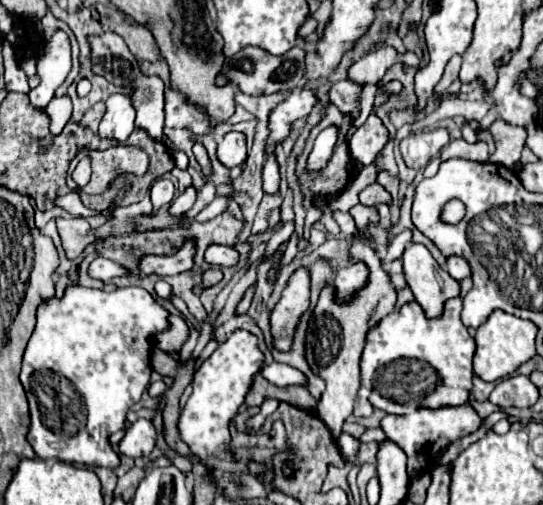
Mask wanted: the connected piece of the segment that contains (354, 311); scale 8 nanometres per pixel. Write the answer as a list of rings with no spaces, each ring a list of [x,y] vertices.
[[[358,204],[358,206],[350,208],[350,214],[352,214],[352,218],[356,222],[356,228],[358,228],[358,232],[352,236],[350,248],[348,248],[350,264],[362,262],[362,264],[368,266],[368,272],[370,272],[368,274],[368,284],[364,288],[360,288],[360,292],[356,292],[356,296],[352,296],[352,300],[348,300],[348,304],[338,304],[336,302],[332,282],[328,282],[324,286],[324,290],[320,292],[320,304],[314,308],[314,324],[316,324],[314,328],[316,328],[316,334],[324,334],[324,332],[320,332],[322,328],[318,328],[318,320],[320,320],[320,324],[330,326],[330,328],[326,328],[326,332],[338,332],[340,338],[338,340],[334,340],[334,338],[324,340],[324,336],[322,338],[316,336],[314,352],[310,348],[310,354],[308,354],[310,370],[326,382],[326,390],[324,390],[320,402],[318,402],[318,416],[328,426],[328,430],[332,432],[334,438],[340,436],[344,420],[352,414],[354,400],[356,400],[358,390],[360,390],[360,366],[358,366],[358,362],[360,362],[360,356],[362,356],[362,350],[364,350],[366,332],[370,328],[370,316],[376,310],[380,298],[386,296],[388,292],[392,292],[390,276],[384,272],[376,250],[368,244],[368,224],[378,224],[380,222],[378,210],[374,206]]]

